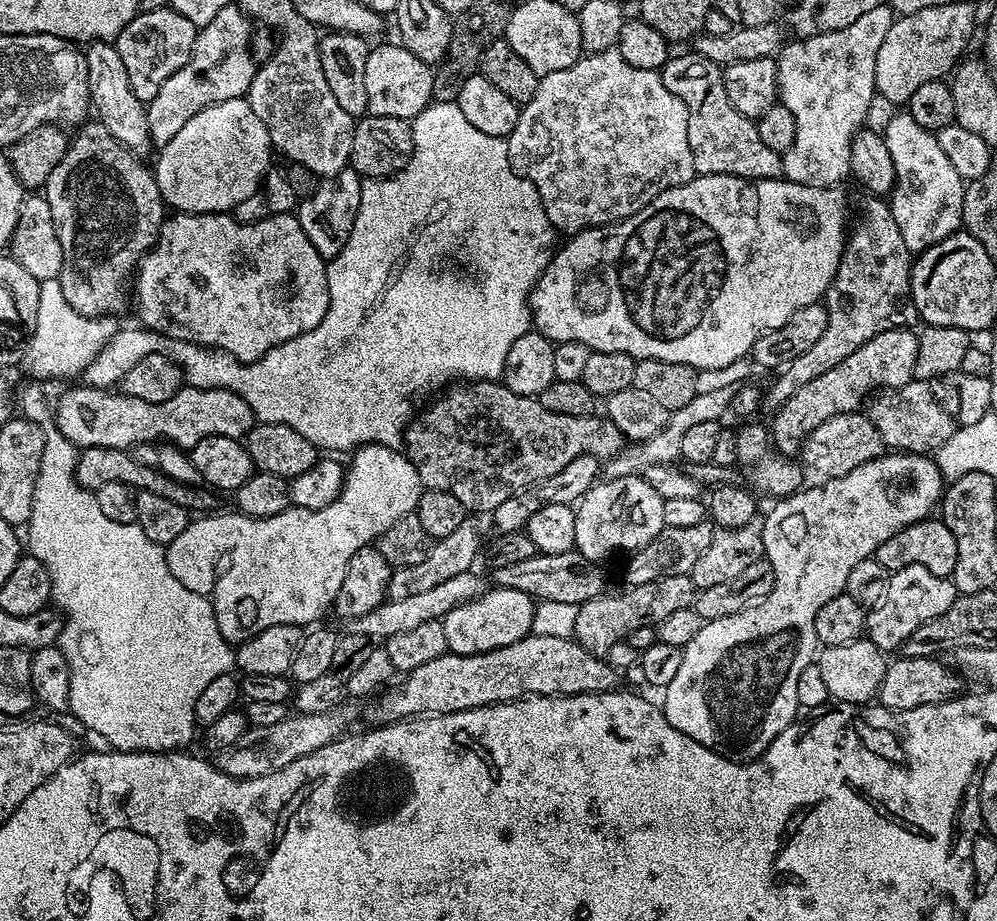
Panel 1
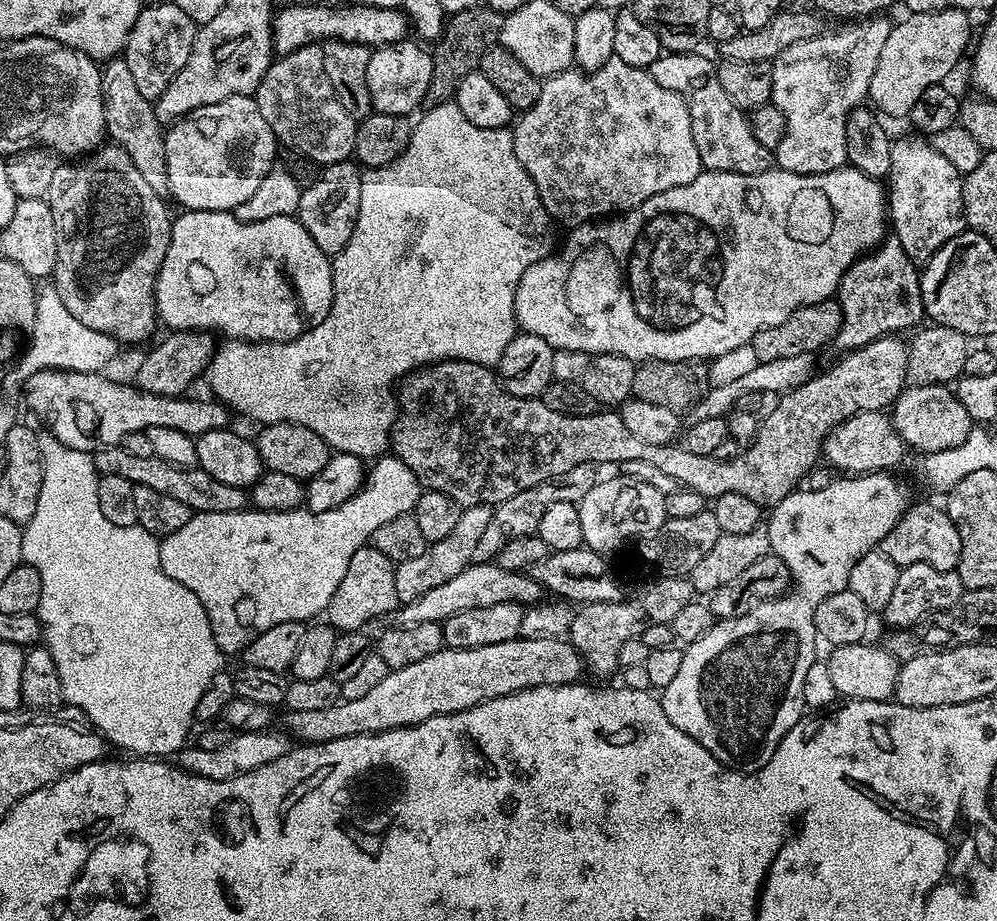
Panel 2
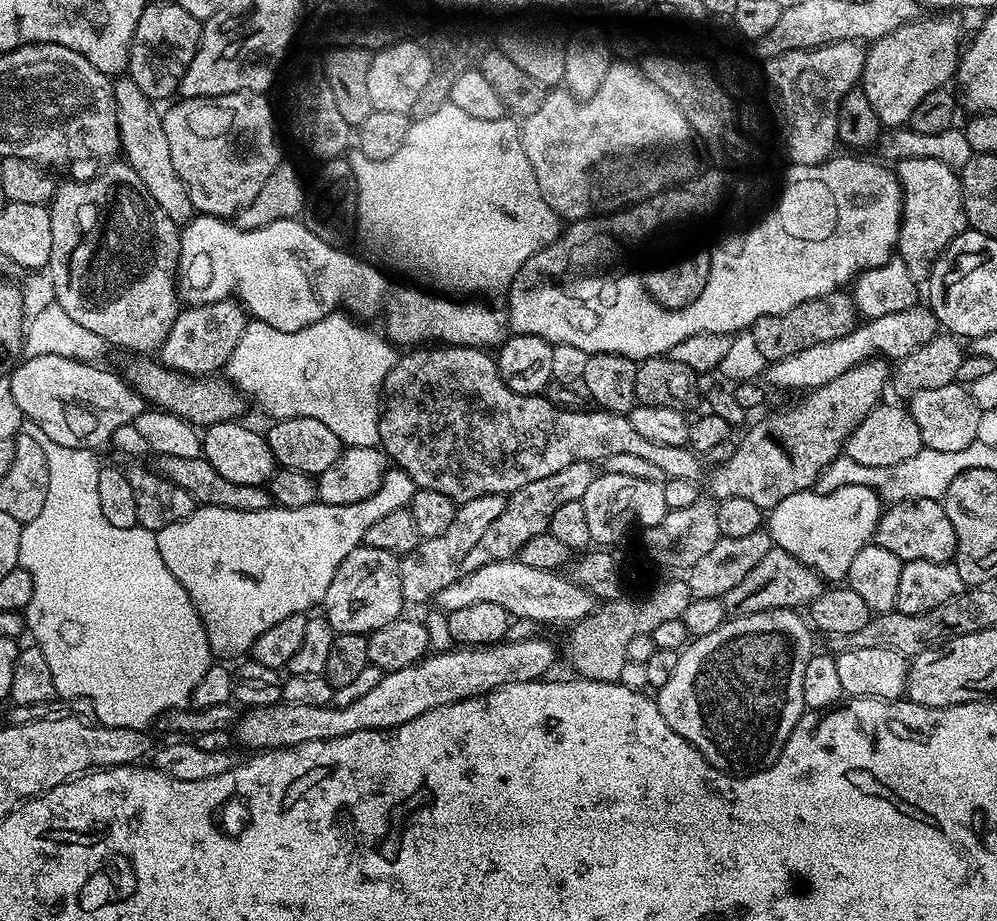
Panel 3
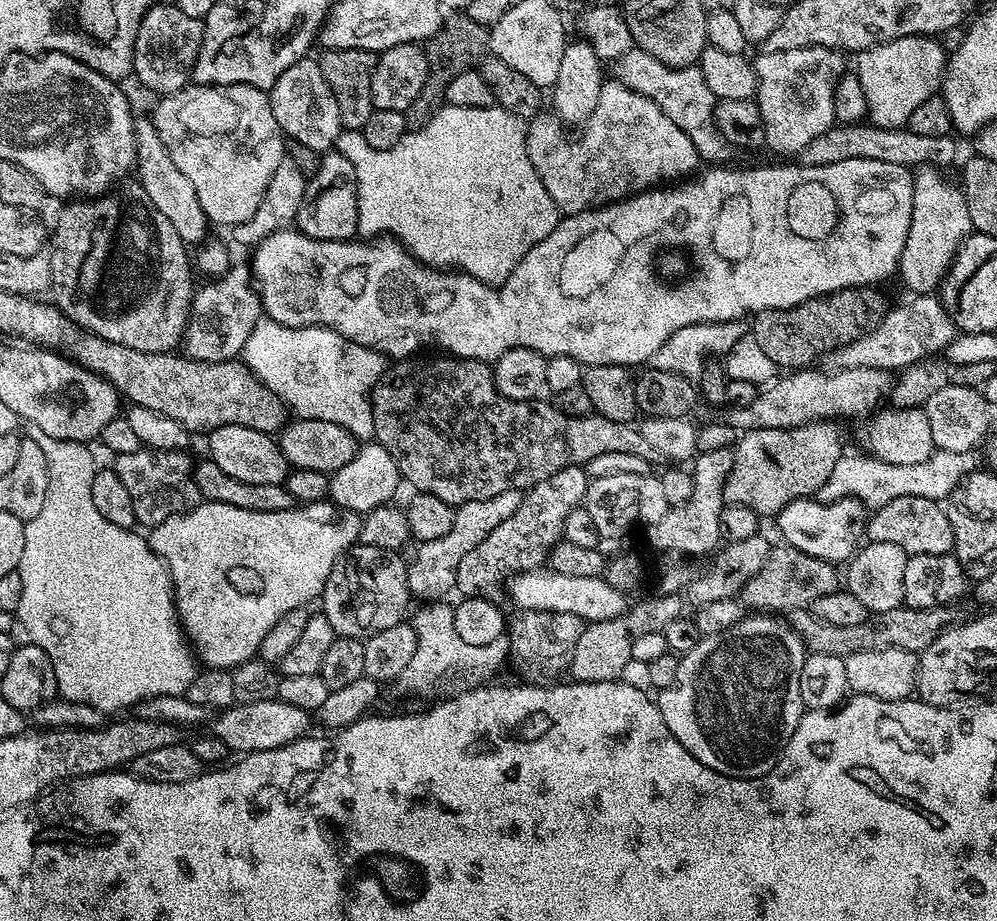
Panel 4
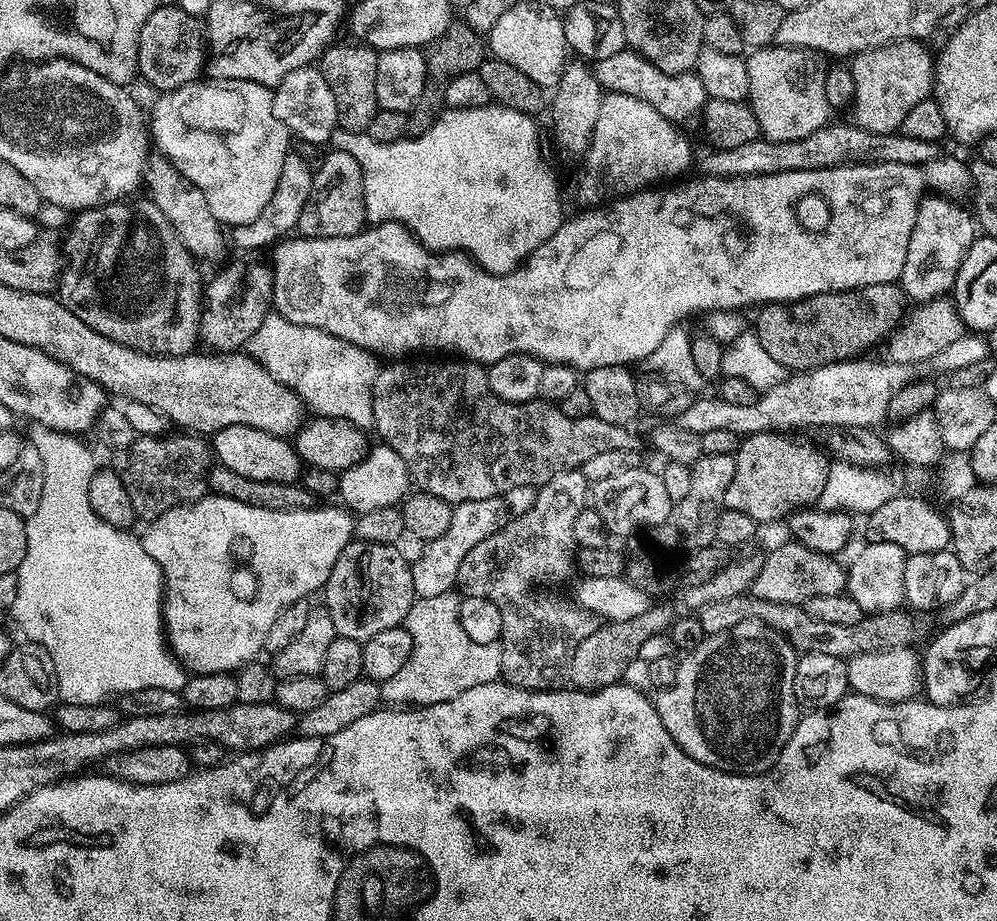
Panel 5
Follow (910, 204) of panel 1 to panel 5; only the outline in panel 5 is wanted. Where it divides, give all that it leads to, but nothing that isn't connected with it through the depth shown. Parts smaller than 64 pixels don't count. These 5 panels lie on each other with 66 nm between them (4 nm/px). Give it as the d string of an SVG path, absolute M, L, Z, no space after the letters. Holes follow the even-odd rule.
M928 198L921 203L910 234L910 247L906 249L906 263L902 265L898 281L909 301L925 302L947 297L956 285L962 258L978 239L978 224L973 213L956 204L959 203L952 198Z

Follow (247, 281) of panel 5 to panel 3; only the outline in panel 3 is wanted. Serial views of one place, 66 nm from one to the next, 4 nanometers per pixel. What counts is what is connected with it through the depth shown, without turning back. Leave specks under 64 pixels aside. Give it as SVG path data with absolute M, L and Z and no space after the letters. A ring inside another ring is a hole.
M228 300L185 307L176 315L174 326L170 326L170 334L166 334L166 342L162 342L162 346L158 349L158 359L171 372L181 372L193 378L219 373L227 365L230 354L234 354L234 346L238 346L238 338L242 338L248 322L249 317L245 309Z

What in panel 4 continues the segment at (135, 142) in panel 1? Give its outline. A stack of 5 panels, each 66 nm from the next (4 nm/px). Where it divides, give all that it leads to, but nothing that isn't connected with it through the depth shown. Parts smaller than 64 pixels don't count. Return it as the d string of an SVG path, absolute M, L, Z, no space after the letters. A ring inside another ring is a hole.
M137 119L134 134L136 135L134 176L140 179L141 189L139 188L139 191L146 197L147 203L154 205L169 220L170 226L174 226L174 230L178 230L185 245L203 245L209 239L210 221L202 210L202 202L198 202L198 190L194 190L194 182L190 182L190 178L186 178L186 174L182 174L182 170L178 170L178 166L174 166L174 158L170 158L170 150L166 146L166 142L162 142L151 119Z

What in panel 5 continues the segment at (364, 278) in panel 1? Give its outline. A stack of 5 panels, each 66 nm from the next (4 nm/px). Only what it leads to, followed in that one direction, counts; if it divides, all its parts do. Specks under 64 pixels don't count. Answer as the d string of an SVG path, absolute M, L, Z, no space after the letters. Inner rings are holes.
M493 102L481 108L445 111L432 128L416 139L387 144L374 142L367 132L337 130L332 133L330 144L333 149L351 154L362 166L364 215L369 221L396 220L406 225L427 248L463 250L486 271L505 276L519 268L566 219L556 176L540 157L536 123L531 116ZM270 314L258 326L255 336L251 336L246 345L247 355L252 356L278 382L292 388L317 417L329 416L335 420L349 420L362 429L373 427L372 387L376 381L378 360L373 353L354 346L334 334L326 334L317 328L303 328L279 314Z

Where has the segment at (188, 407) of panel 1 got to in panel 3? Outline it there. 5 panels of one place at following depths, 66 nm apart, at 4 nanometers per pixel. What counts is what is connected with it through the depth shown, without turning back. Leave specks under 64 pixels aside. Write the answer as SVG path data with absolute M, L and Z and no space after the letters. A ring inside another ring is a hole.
M42 354L40 357L21 359L7 377L9 392L18 402L21 417L27 423L38 426L58 446L88 448L100 450L103 444L111 441L118 426L134 424L138 414L146 411L146 401L138 395L123 375L111 372L108 368L99 368L100 364L73 357L58 357L56 354Z

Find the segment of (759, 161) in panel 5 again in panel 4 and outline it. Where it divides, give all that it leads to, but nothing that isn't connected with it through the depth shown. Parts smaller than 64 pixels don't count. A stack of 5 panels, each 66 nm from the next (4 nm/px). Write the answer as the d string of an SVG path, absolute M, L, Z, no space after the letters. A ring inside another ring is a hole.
M836 124L827 128L822 135L814 138L810 146L806 146L798 154L801 164L833 164L834 162L850 162L850 158L862 158L874 162L894 162L894 166L902 166L913 170L921 166L942 166L952 164L956 160L956 144L951 135L942 138L929 138L923 134L914 134L906 126L903 128L878 128L875 124Z

